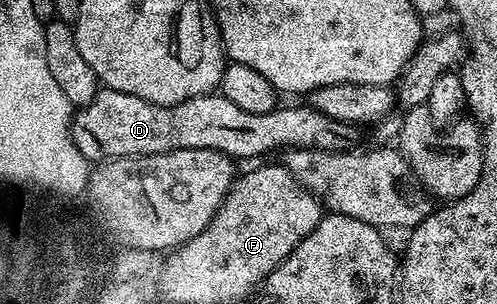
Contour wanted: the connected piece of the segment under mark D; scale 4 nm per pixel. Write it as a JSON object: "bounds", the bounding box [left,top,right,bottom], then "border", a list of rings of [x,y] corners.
{"bounds":[72,89,353,161],"border":[[[100,89],[72,117],[72,140],[89,161],[157,155],[178,149],[214,149],[236,161],[298,147],[346,151],[353,146],[352,131],[353,124],[334,121],[307,105],[280,105],[270,113],[246,113],[246,109],[238,109],[234,101],[219,93],[199,95],[178,105],[154,105],[130,93]]]}

